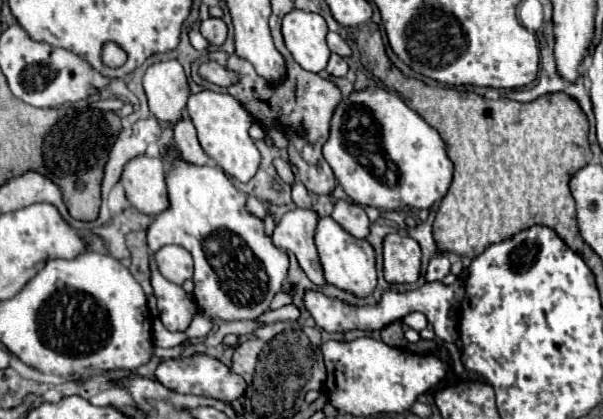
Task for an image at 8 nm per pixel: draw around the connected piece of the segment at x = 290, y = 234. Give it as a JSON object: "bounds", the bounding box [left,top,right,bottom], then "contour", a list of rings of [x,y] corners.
{"bounds":[271,207,325,285],"contour":[[[295,207],[293,211],[283,215],[271,239],[275,247],[295,253],[299,267],[307,273],[307,277],[315,285],[325,285],[323,269],[319,269],[319,255],[315,253],[315,241],[313,241],[317,219],[319,215],[315,209]]]}

